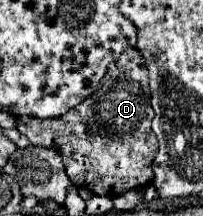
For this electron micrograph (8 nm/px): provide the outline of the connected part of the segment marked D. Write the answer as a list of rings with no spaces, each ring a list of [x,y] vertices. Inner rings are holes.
[[[126,49],[114,63],[110,63],[108,73],[100,83],[100,89],[88,99],[84,99],[78,107],[54,119],[16,117],[16,123],[18,123],[18,131],[26,135],[32,145],[42,145],[60,153],[66,173],[76,187],[94,189],[94,185],[100,187],[96,181],[106,177],[116,177],[126,185],[124,189],[142,189],[148,183],[152,183],[152,161],[158,151],[158,139],[154,139],[154,133],[150,129],[152,119],[154,119],[154,111],[150,107],[148,71],[144,67],[142,53],[138,49]]]

